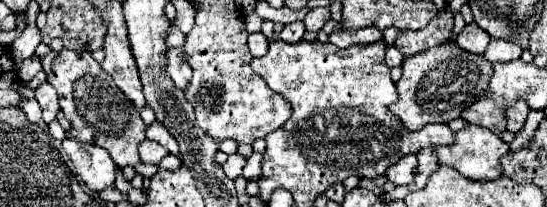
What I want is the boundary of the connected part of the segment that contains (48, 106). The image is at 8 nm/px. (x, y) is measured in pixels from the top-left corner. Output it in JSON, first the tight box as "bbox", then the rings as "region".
{"bbox":[36,83,60,123],"region":[[[42,83],[42,85],[36,89],[36,101],[38,101],[40,107],[42,107],[42,119],[44,119],[44,123],[54,121],[54,119],[56,119],[56,113],[60,111],[58,95],[56,95],[54,87],[48,85],[48,83]]]}

